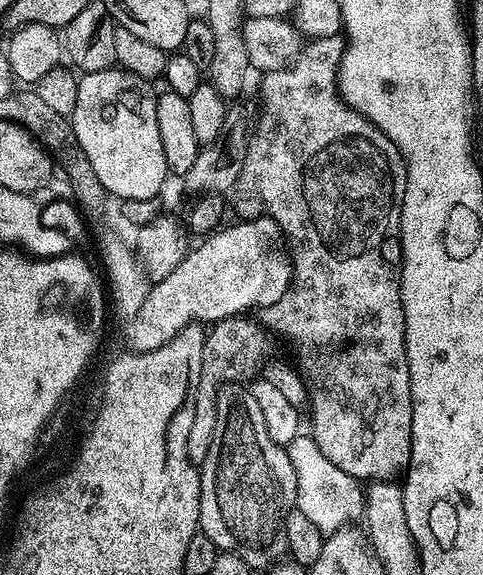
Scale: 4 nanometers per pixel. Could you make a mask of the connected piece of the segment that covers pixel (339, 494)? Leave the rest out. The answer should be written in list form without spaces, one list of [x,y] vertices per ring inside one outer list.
[[[300,435],[285,448],[289,463],[293,463],[293,471],[297,471],[295,508],[298,513],[306,515],[324,535],[362,518],[364,486],[353,475],[345,475],[345,471],[341,471],[337,463],[331,462],[321,451],[321,447],[317,447],[314,437]]]

